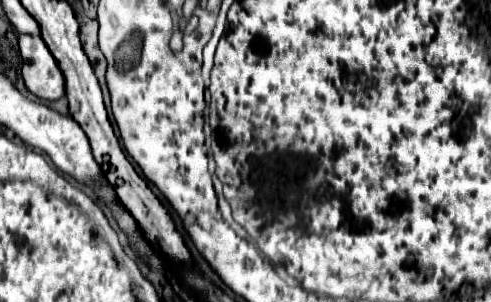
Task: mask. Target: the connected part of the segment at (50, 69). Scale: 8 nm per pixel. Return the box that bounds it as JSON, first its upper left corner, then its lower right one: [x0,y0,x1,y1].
[18,34,64,100]

